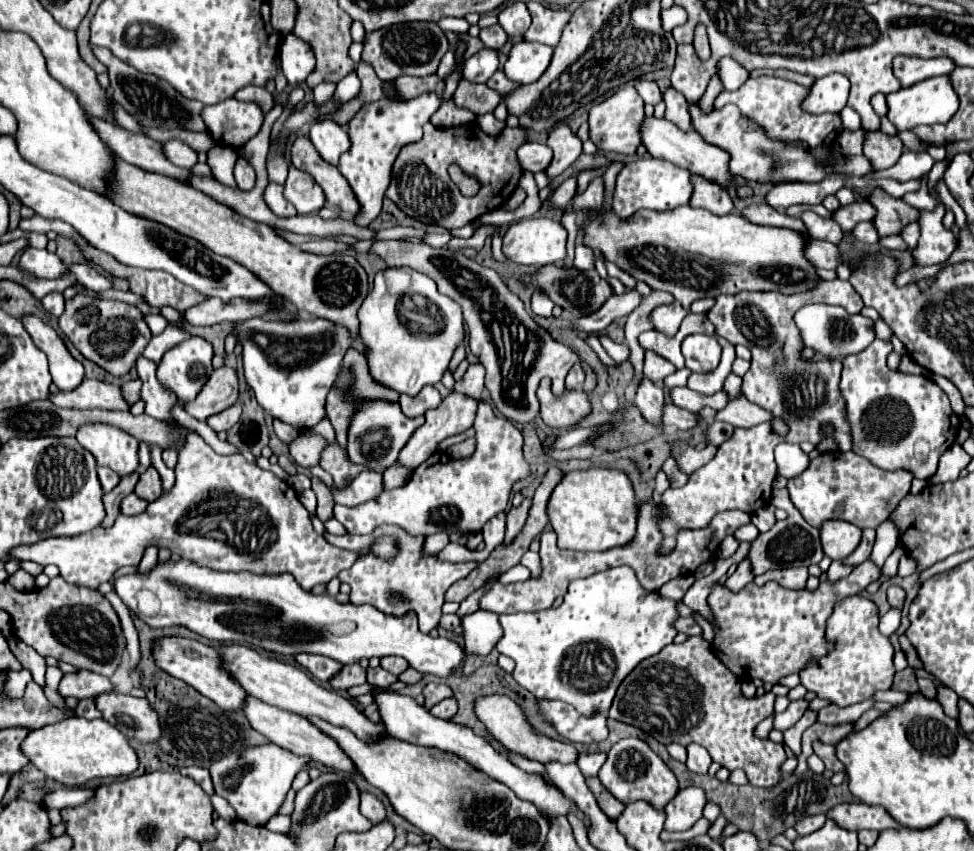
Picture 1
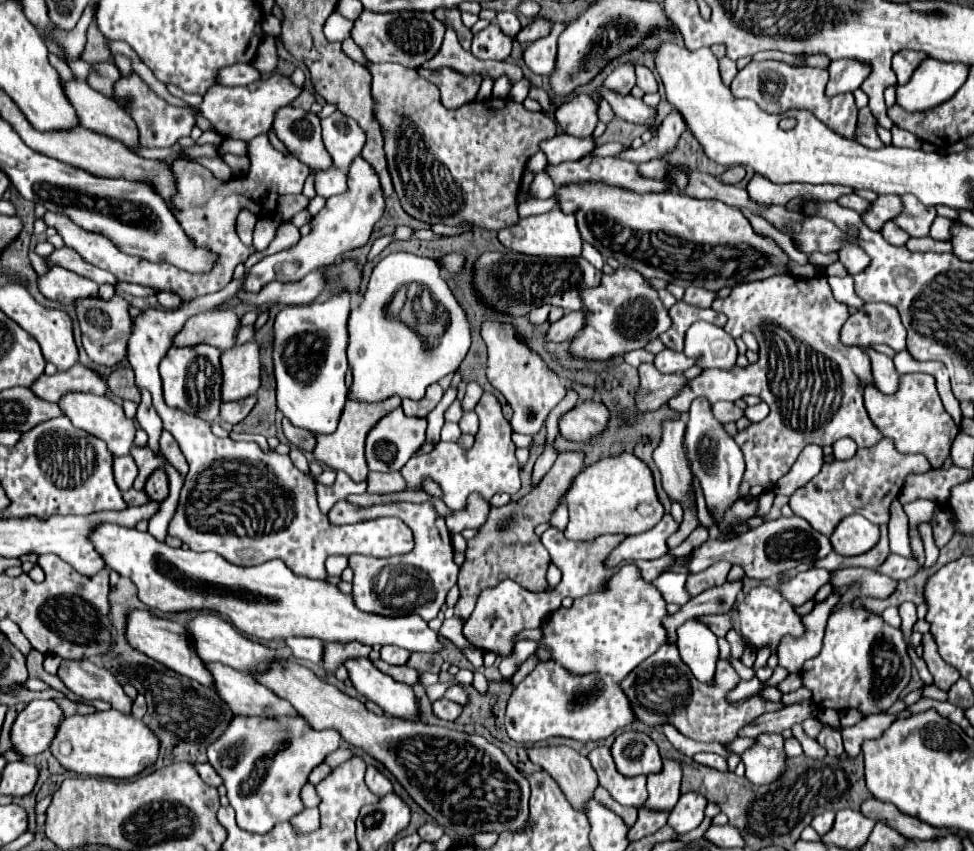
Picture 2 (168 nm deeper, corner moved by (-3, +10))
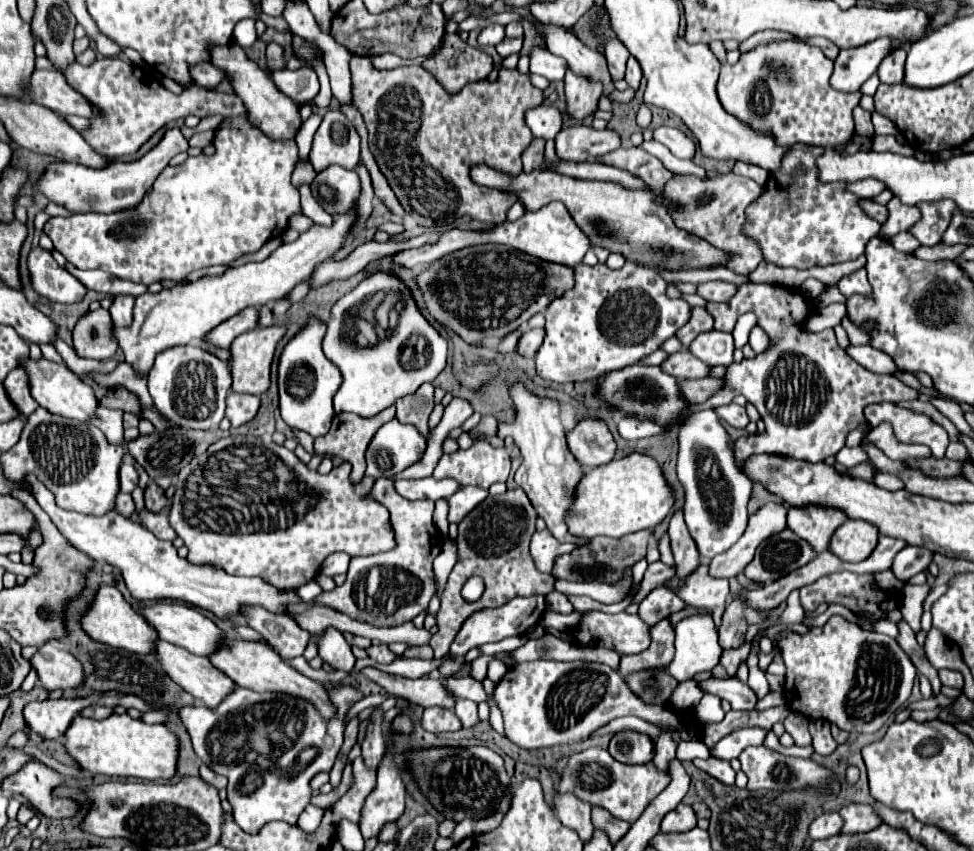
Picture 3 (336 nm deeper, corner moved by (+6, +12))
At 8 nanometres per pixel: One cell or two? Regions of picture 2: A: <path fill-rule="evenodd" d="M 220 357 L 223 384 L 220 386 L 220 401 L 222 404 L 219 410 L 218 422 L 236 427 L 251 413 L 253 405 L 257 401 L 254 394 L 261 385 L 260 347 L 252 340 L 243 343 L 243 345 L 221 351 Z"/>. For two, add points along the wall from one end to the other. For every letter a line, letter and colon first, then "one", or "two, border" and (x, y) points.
A: two, border (253, 395), (237, 399), (222, 403)

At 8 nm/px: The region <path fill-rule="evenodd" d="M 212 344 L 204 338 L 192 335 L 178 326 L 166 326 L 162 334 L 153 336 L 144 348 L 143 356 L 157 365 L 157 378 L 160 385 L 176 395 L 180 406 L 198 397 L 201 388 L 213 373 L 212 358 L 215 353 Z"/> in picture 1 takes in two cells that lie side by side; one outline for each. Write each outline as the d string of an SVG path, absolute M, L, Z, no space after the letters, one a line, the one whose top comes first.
M166 326L162 334L153 336L149 340L146 348L144 348L143 356L148 358L151 363L158 365L165 352L168 352L168 350L171 350L184 341L188 341L189 337L193 337L193 335L182 328L178 328L178 326Z
M194 335L188 341L178 344L176 347L165 352L162 360L157 365L157 378L160 385L167 391L172 391L176 395L180 406L184 406L188 401L193 401L198 397L201 388L213 373L212 358L215 353L212 344L204 338Z

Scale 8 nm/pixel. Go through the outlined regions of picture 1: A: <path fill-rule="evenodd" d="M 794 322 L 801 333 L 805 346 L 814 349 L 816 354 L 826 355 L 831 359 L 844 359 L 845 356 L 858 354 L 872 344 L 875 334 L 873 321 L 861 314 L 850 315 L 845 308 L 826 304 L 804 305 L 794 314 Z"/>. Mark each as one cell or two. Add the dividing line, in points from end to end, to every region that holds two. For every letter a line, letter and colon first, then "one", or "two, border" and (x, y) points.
A: one

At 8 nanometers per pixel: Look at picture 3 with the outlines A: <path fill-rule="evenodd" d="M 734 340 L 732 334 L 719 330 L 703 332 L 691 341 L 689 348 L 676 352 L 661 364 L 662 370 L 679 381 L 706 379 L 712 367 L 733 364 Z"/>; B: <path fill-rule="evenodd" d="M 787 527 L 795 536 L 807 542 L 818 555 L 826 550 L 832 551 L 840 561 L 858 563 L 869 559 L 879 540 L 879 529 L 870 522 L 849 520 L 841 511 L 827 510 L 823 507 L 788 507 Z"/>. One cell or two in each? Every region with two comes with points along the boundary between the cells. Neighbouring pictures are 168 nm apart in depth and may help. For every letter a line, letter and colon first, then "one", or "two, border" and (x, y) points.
A: two, border (688, 348), (699, 358), (711, 367)
B: two, border (847, 519), (831, 535), (829, 549)

